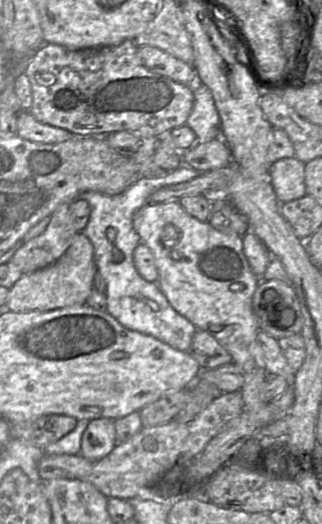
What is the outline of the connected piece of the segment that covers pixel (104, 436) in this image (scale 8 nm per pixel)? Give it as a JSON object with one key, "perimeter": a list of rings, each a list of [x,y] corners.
{"perimeter":[[[94,419],[90,420],[82,435],[80,454],[90,461],[97,461],[110,454],[116,445],[114,420]]]}

